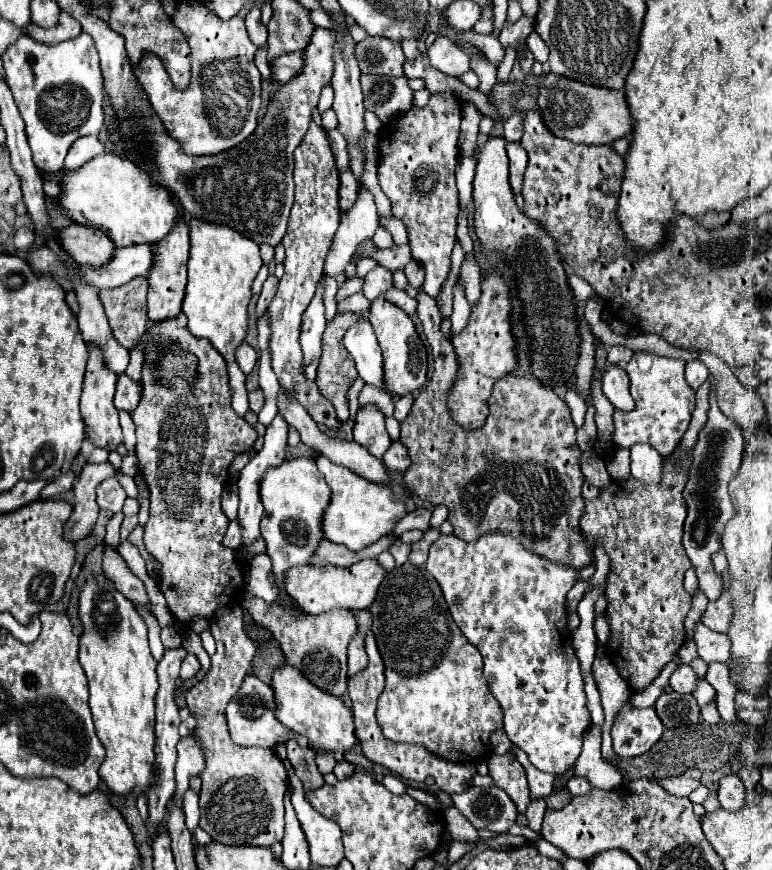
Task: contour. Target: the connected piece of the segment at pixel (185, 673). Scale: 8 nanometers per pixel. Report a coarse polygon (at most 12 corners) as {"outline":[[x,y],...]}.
{"outline":[[193,654],[181,664],[181,680],[193,678],[201,670]]}

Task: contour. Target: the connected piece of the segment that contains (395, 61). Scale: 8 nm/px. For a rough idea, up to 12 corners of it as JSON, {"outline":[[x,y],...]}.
{"outline":[[375,38],[357,42],[355,58],[367,74],[403,70],[399,44]]}

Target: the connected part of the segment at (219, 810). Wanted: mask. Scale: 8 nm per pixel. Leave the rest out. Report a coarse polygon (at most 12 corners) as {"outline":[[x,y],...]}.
{"outline":[[241,606],[185,692],[207,750],[199,826],[227,846],[283,840],[287,772],[235,744],[225,708],[257,652]]}

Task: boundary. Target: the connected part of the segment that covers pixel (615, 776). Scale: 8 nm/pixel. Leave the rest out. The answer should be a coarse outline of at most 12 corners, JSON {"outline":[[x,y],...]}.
{"outline":[[587,730],[575,776],[601,790],[623,784],[601,758],[601,730]]}

